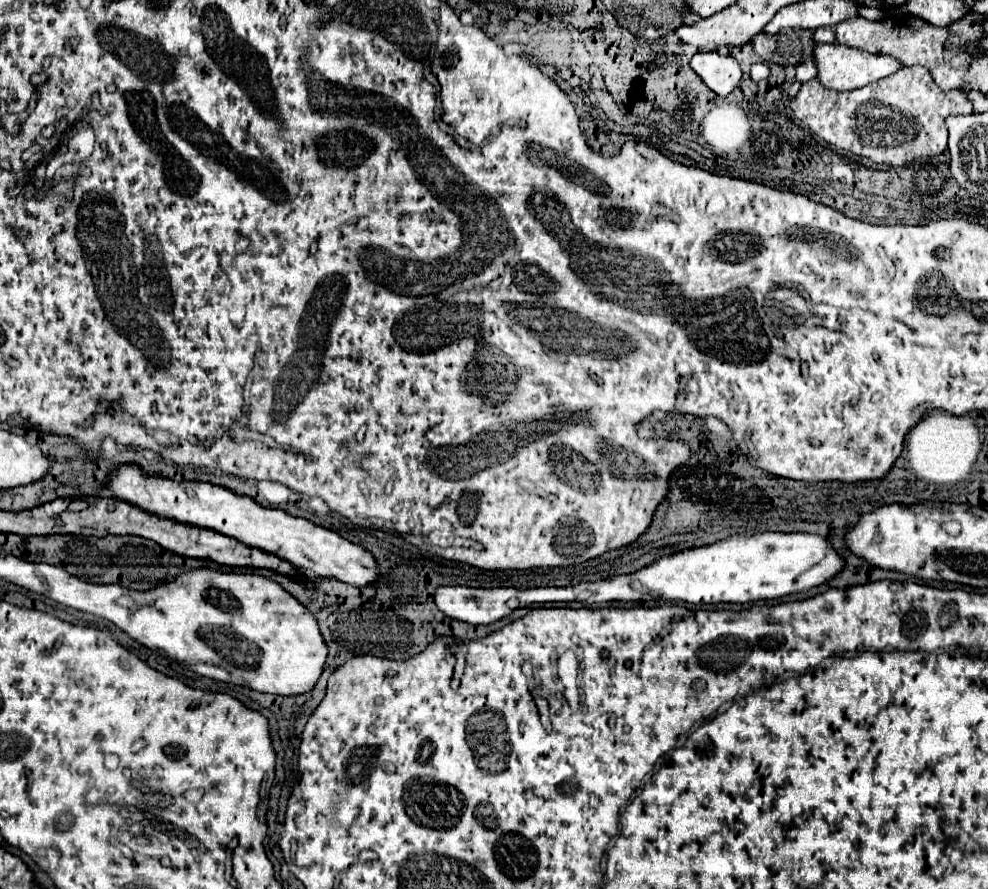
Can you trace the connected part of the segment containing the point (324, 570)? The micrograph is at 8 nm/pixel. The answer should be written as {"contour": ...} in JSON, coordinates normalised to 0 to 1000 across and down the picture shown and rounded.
{"contour":[[[137,522],[120,524],[112,533],[110,558],[122,560],[139,571],[145,571],[153,578],[175,583],[185,589],[195,589],[203,594],[220,596],[228,603],[240,605],[250,614],[258,614],[282,628],[288,628],[297,637],[311,643],[315,650],[339,650],[343,655],[355,657],[359,661],[380,659],[384,655],[384,639],[373,619],[363,612],[357,612],[337,596],[325,594],[309,583],[297,583],[280,571],[266,571],[250,558],[232,553],[230,549],[216,547],[210,542],[175,542],[171,538],[147,535]]]}

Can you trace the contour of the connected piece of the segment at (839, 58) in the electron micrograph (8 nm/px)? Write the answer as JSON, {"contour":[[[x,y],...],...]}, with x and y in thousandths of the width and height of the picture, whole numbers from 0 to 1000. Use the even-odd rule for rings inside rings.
{"contour":[[[825,48],[823,56],[823,67],[829,79],[829,92],[837,99],[843,101],[865,101],[865,99],[873,99],[886,90],[898,88],[902,83],[906,83],[908,79],[912,79],[912,70],[902,65],[902,63],[894,63],[894,61],[880,61],[876,56],[867,56],[867,54],[859,54],[853,49],[829,49]]]}

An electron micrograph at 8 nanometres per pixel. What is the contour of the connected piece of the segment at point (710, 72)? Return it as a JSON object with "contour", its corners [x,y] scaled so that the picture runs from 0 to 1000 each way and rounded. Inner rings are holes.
{"contour":[[[705,58],[699,67],[699,76],[726,108],[738,108],[750,90],[750,76],[746,67],[726,58]]]}

